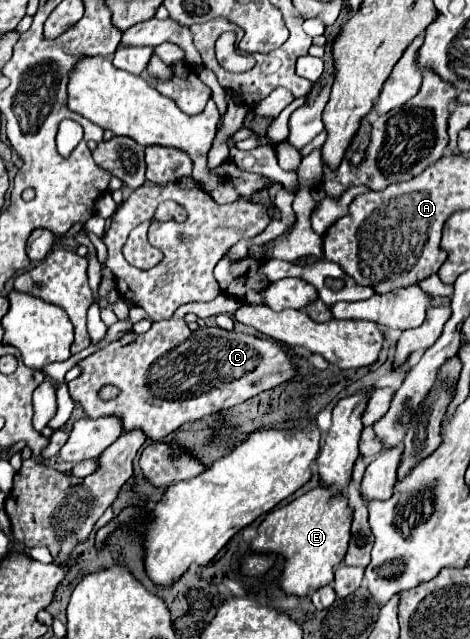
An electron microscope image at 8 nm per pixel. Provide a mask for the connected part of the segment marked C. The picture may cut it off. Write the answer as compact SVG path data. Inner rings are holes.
M189 304L181 306L169 320L153 322L145 334L137 334L131 330L123 338L109 342L105 348L77 362L81 374L73 382L69 382L69 394L75 400L75 404L79 404L89 418L117 416L123 422L123 432L141 430L147 434L149 440L163 440L167 434L171 434L187 422L209 418L219 410L241 404L247 398L263 390L271 390L295 376L295 368L291 366L287 352L275 342L259 340L249 334L227 332L217 326L199 328L191 332L183 322L183 316L187 312ZM105 384L115 384L117 388L121 388L121 394L115 400L101 402L97 398L97 392Z

